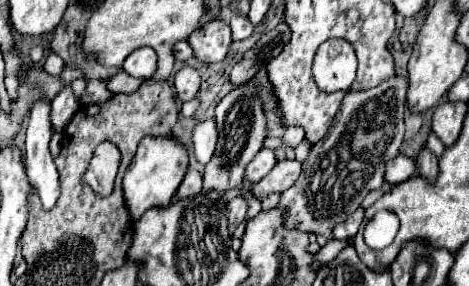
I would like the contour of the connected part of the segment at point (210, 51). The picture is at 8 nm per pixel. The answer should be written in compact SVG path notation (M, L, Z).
M222 19L208 21L190 35L188 43L196 51L196 57L206 65L222 61L230 47L230 25Z

